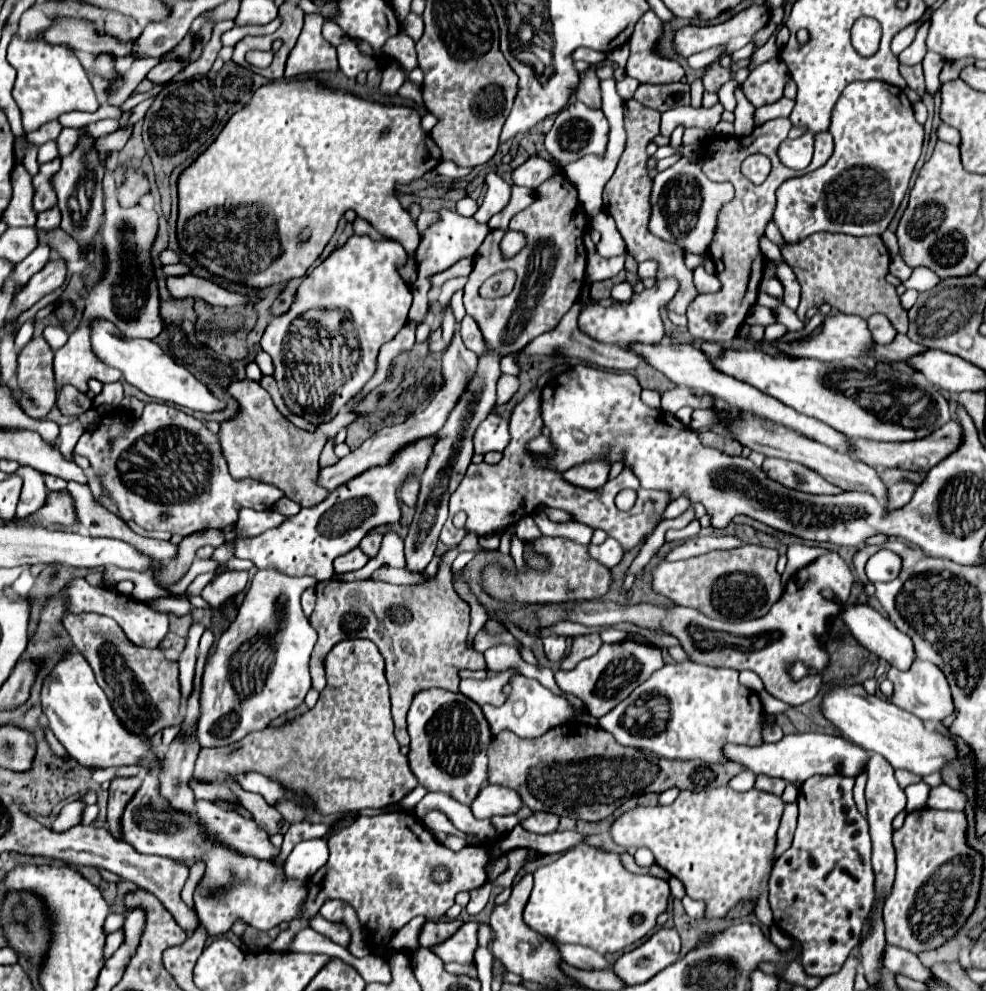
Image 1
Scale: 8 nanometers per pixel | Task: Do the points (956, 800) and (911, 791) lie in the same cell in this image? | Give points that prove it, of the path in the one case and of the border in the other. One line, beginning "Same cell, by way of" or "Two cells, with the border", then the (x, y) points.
Two cells, with the border (924, 808), (929, 796), (930, 788)

